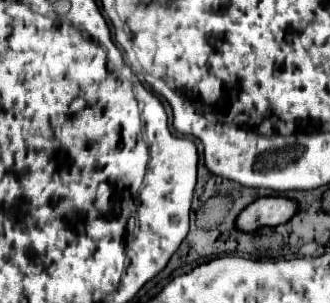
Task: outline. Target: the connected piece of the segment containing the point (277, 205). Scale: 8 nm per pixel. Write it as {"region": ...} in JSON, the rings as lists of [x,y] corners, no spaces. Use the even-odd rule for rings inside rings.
{"region":[[[259,197],[249,207],[245,207],[237,219],[241,231],[253,231],[257,227],[287,223],[299,211],[299,203],[289,197]]]}

